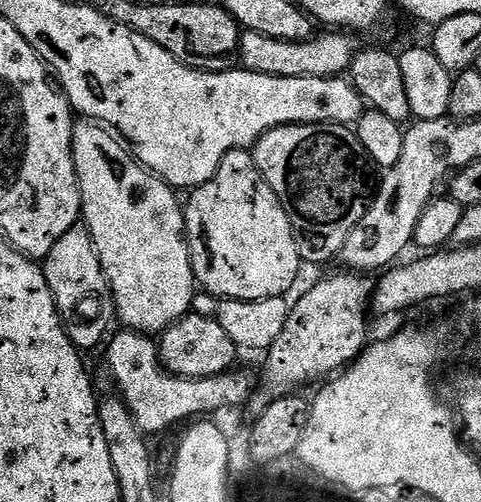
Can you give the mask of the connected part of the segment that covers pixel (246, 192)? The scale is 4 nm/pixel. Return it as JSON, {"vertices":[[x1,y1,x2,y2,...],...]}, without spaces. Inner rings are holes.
{"vertices":[[235,149,227,153,214,175,206,183,187,194,188,205,183,206,184,224,188,238,188,254,192,257,192,270,197,286,217,299,253,301,283,297,296,281,302,262,290,227,290,219,278,195,258,171,256,158,249,150]]}

